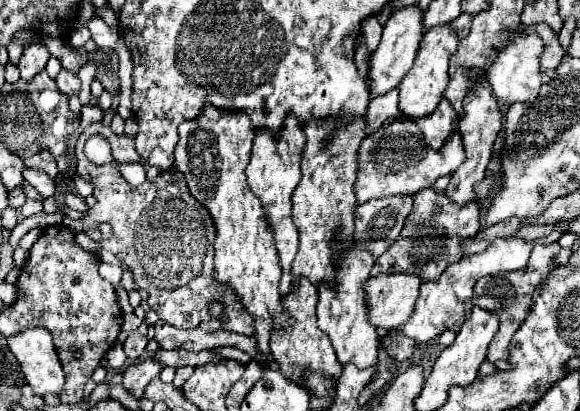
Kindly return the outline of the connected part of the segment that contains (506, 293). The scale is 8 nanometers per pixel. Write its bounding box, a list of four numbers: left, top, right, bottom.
[470,244,560,362]

